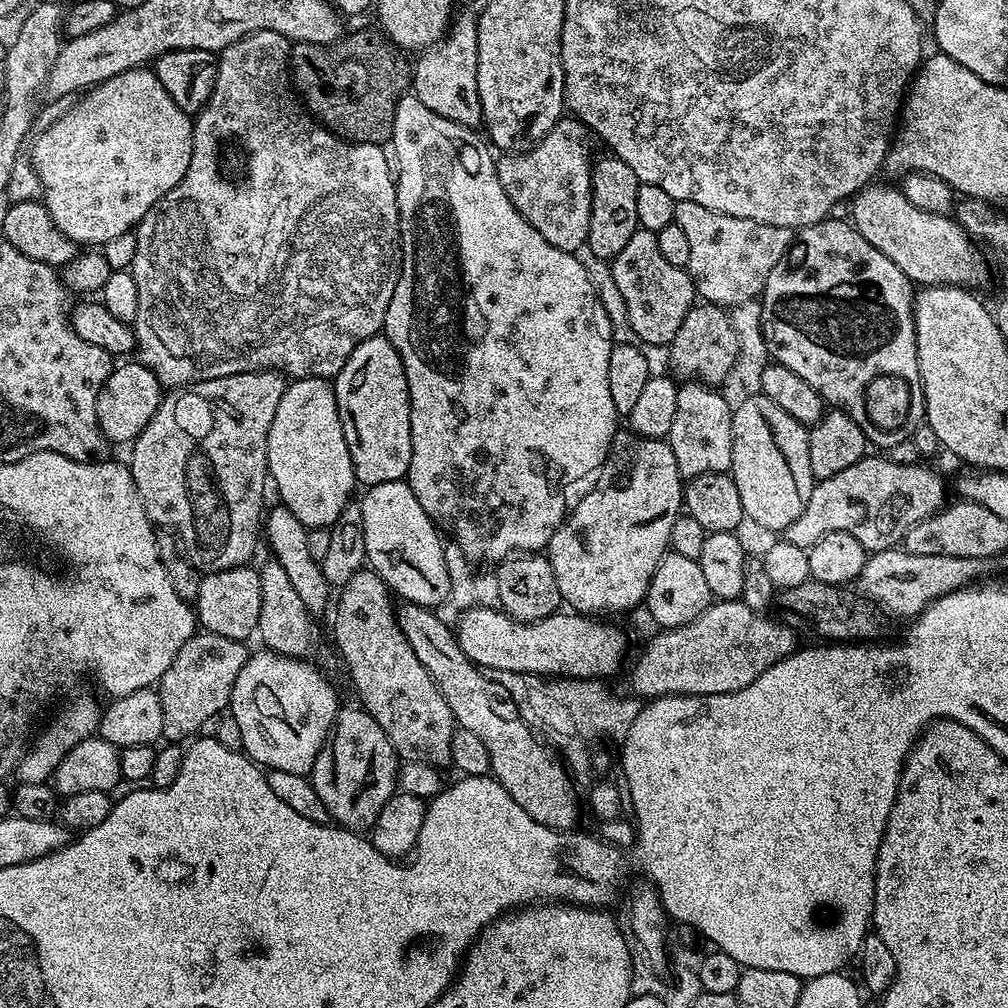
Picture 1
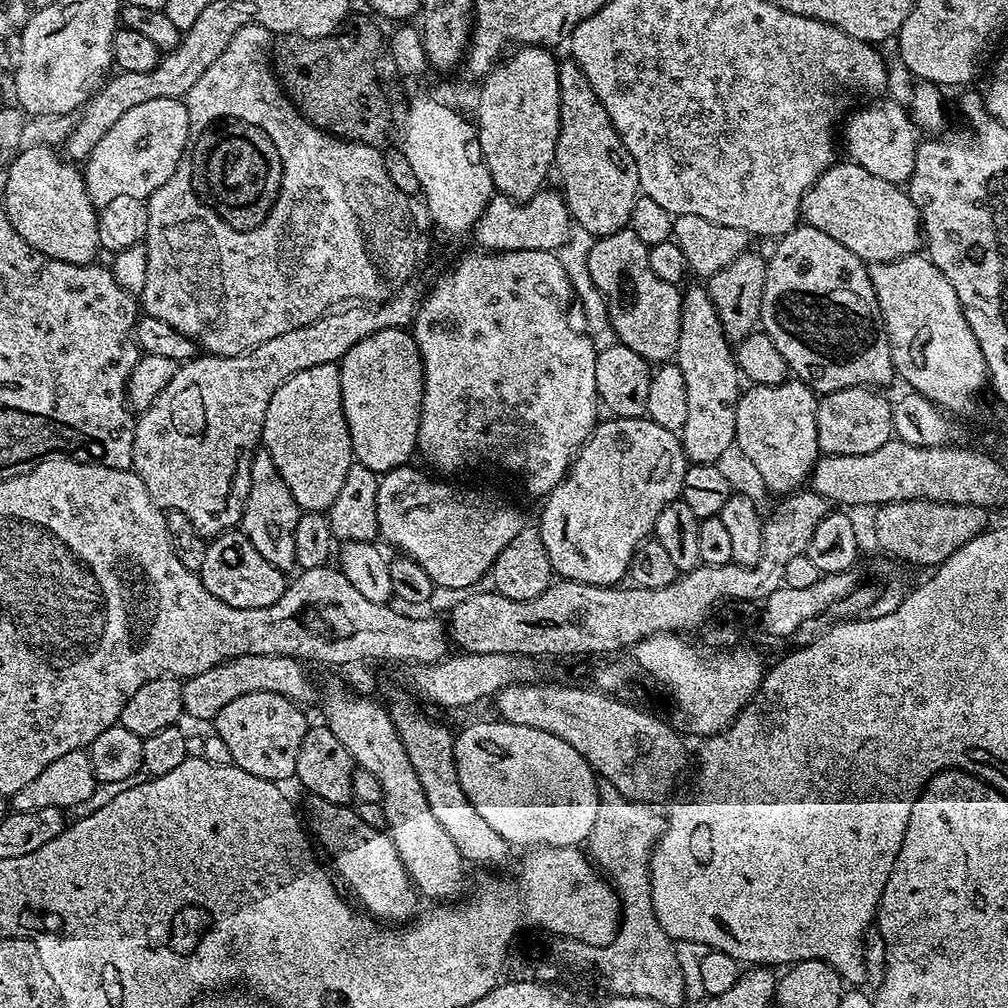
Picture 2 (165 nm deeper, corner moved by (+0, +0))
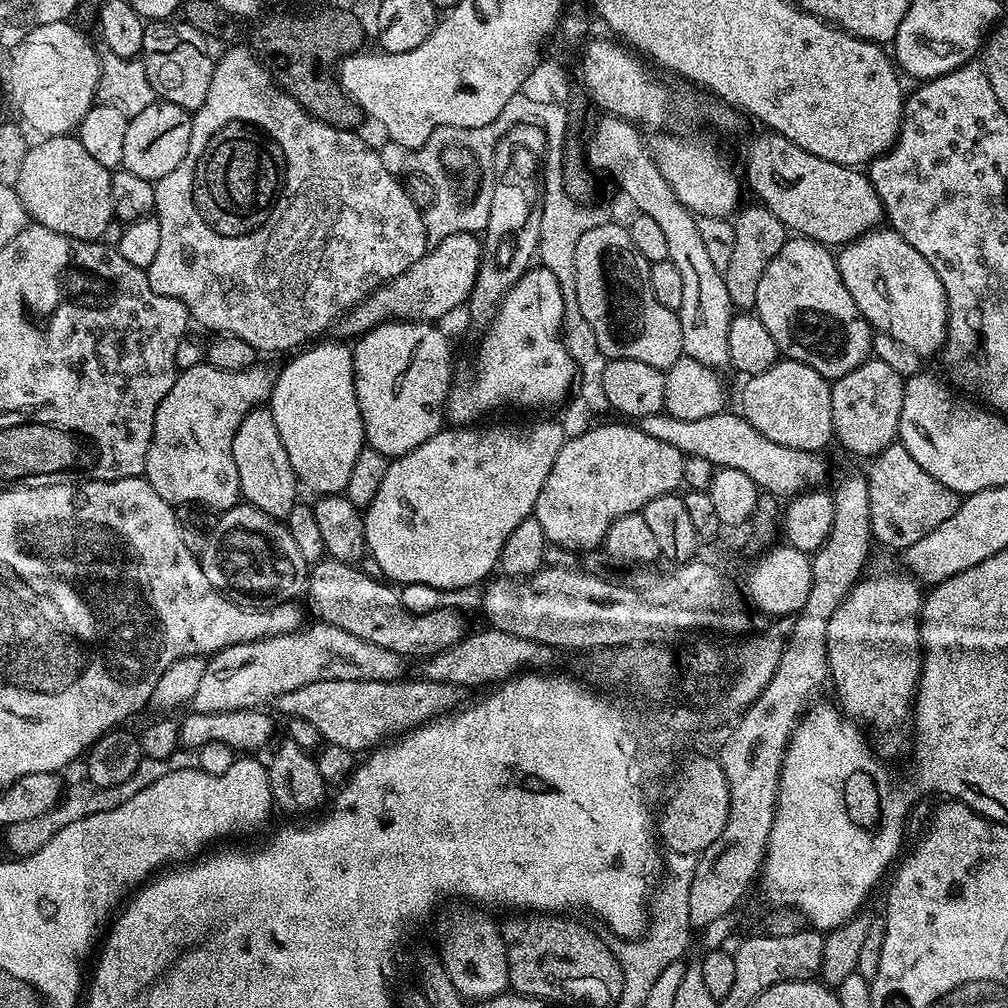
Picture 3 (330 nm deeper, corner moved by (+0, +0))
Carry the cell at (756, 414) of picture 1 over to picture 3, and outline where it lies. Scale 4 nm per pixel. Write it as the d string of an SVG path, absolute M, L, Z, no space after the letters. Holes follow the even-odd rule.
M780 358L770 370L747 377L743 383L738 411L758 434L766 434L770 442L807 452L820 452L828 443L833 443L832 385L818 370L797 360Z

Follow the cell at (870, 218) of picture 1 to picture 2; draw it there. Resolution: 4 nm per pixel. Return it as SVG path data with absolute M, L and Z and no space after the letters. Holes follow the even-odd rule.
M837 162L820 175L818 182L804 192L800 215L807 227L830 234L834 242L842 242L846 250L869 265L915 256L922 248L920 211L907 191L851 162Z

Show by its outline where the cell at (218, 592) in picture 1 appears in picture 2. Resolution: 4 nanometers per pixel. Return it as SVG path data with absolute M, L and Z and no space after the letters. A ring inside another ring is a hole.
M243 531L223 532L209 543L206 559L202 562L199 573L200 581L214 594L214 598L222 598L226 606L239 608L265 608L278 598L282 598L286 587L285 573L281 569L270 566L258 550L249 542Z

